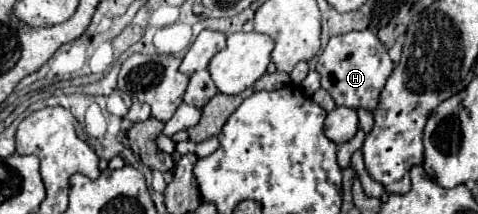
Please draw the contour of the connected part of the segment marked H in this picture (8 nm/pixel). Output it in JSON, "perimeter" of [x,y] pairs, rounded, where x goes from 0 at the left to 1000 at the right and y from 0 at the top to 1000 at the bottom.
{"perimeter":[[[734,145],[692,173],[663,285],[672,407],[692,435],[705,491],[722,491],[734,509],[764,500],[772,519],[785,519],[793,481],[793,435],[805,407],[805,379],[818,350],[822,313],[826,304],[810,257],[805,210],[776,145]]]}

